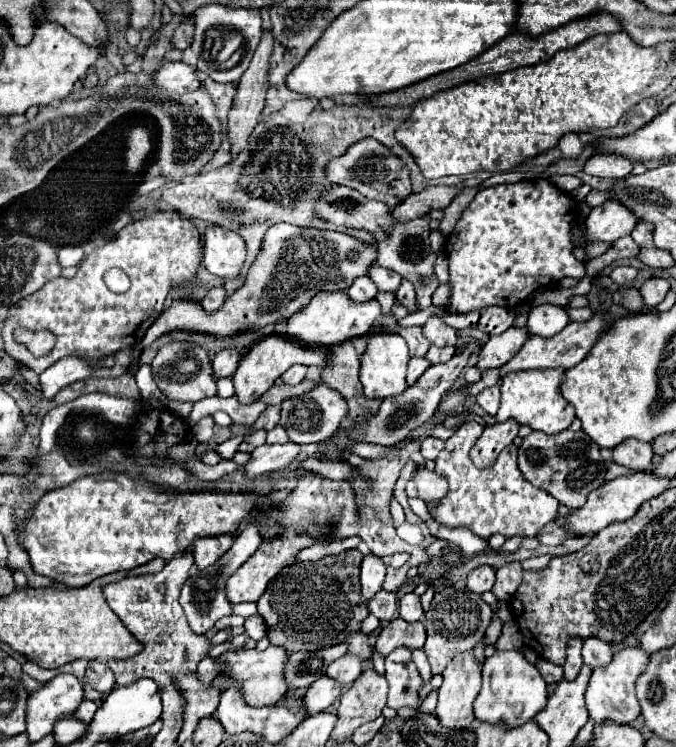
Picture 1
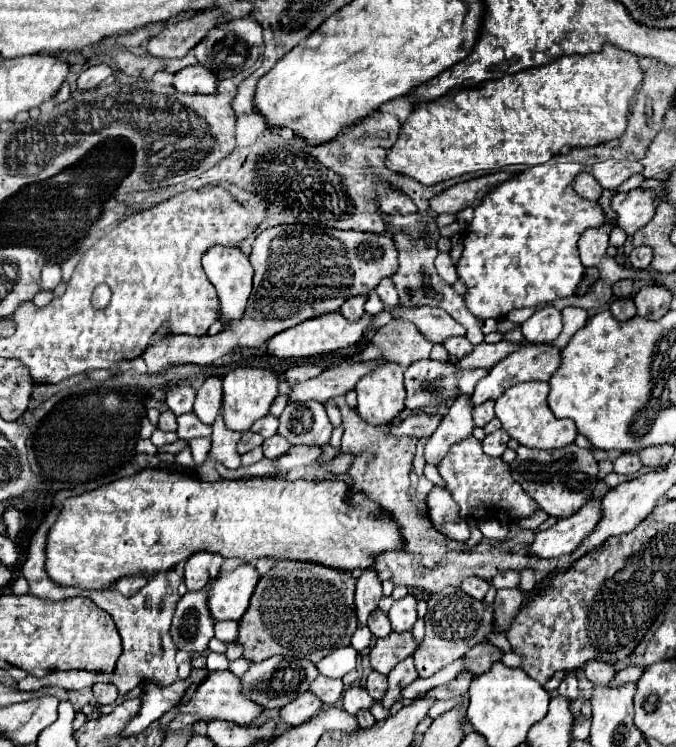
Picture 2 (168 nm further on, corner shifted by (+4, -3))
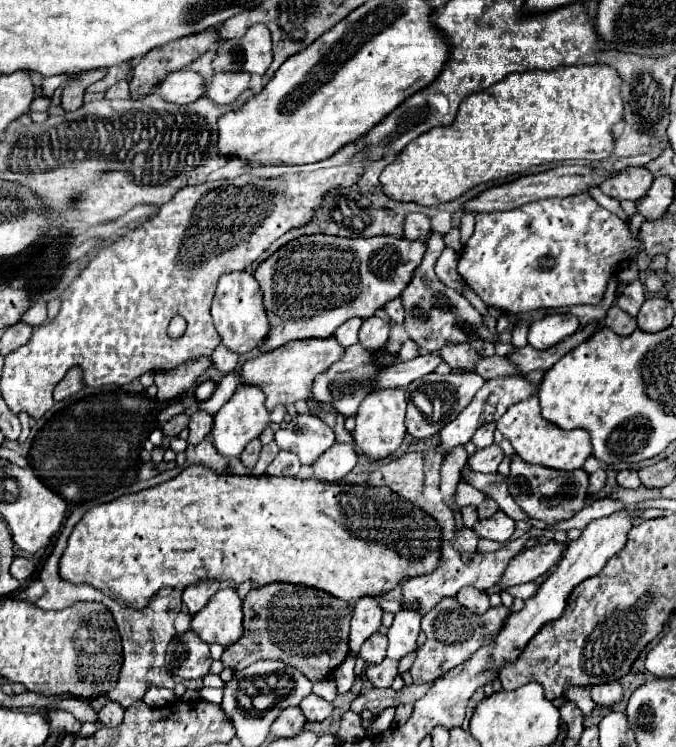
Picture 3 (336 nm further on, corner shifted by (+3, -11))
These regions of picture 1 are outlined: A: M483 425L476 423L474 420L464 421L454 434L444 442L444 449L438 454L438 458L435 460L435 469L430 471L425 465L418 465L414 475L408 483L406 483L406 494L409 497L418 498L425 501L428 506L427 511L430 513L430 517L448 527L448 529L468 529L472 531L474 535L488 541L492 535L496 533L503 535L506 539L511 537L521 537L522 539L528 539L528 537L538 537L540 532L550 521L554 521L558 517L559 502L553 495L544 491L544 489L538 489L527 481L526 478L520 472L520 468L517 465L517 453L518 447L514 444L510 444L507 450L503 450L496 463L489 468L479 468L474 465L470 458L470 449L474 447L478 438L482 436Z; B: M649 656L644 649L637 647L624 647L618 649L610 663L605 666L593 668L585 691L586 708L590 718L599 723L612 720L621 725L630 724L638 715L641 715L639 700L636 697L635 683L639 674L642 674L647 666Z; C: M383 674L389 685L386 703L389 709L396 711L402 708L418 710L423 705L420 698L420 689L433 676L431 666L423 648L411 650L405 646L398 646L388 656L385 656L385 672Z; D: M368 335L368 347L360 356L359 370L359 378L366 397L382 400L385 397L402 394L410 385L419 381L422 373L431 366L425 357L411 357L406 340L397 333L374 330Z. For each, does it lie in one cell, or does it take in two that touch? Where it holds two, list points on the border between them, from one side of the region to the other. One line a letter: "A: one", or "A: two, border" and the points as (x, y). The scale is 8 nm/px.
A: two, border (433, 471), (445, 479), (448, 487), (443, 496), (425, 502)
B: one
C: two, border (411, 650), (410, 658), (425, 681)
D: two, border (411, 357), (406, 366), (406, 382), (409, 385)

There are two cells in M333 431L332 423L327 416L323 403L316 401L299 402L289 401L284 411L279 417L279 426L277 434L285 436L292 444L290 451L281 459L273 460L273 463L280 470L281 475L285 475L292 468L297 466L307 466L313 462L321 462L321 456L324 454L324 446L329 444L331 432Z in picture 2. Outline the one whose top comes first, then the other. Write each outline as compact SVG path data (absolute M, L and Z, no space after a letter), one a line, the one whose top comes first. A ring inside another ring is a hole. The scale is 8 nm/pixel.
M289 401L279 417L277 434L285 436L292 445L325 446L329 444L332 431L333 426L323 403Z
M292 445L288 454L281 459L273 460L273 463L280 470L281 475L285 475L297 466L305 467L313 462L321 462L322 454L324 454L324 446Z

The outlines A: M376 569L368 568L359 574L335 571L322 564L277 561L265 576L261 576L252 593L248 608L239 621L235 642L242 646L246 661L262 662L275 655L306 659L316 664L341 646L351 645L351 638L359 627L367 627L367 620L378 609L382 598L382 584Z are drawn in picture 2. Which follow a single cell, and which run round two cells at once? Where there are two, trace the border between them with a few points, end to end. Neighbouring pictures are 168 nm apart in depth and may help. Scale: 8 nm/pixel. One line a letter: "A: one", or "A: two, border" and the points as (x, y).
A: two, border (356, 574), (354, 616), (358, 627)

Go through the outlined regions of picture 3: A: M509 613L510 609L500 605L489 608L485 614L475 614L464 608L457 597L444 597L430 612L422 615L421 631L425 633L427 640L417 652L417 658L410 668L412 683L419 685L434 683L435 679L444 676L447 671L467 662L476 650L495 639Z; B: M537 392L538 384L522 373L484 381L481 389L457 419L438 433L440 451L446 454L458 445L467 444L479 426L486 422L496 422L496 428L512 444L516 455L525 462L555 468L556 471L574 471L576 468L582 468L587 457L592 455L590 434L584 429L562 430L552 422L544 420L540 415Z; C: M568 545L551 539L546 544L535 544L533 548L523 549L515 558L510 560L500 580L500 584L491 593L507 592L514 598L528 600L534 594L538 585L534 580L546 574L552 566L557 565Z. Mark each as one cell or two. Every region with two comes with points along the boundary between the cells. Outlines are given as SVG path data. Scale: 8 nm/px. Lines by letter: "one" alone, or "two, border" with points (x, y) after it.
A: one
B: two, border (535, 395), (513, 403), (496, 421)
C: two, border (533, 581), (514, 584), (506, 587), (504, 590)

